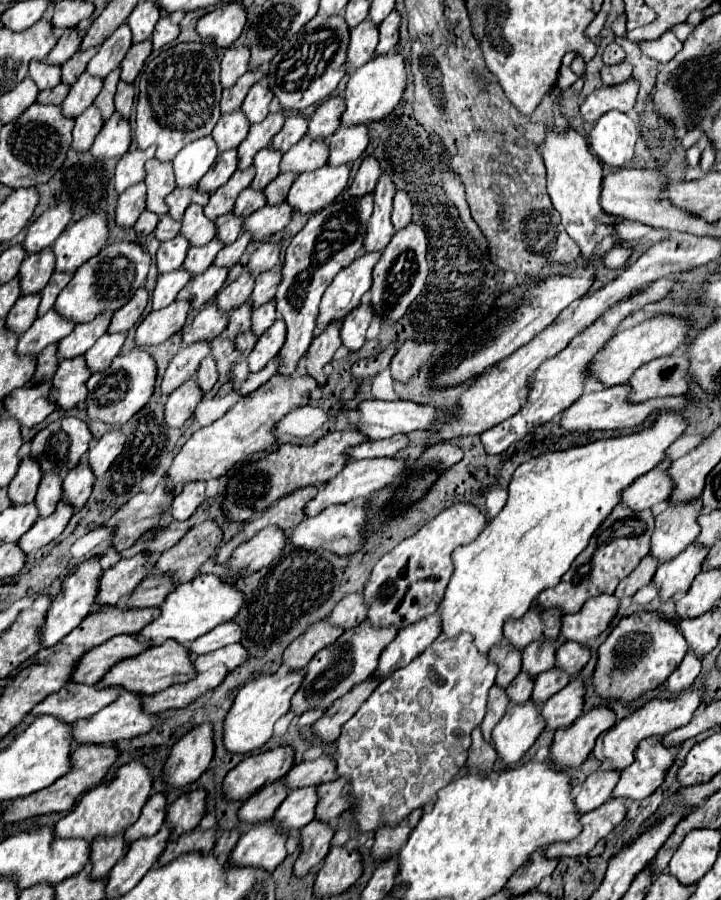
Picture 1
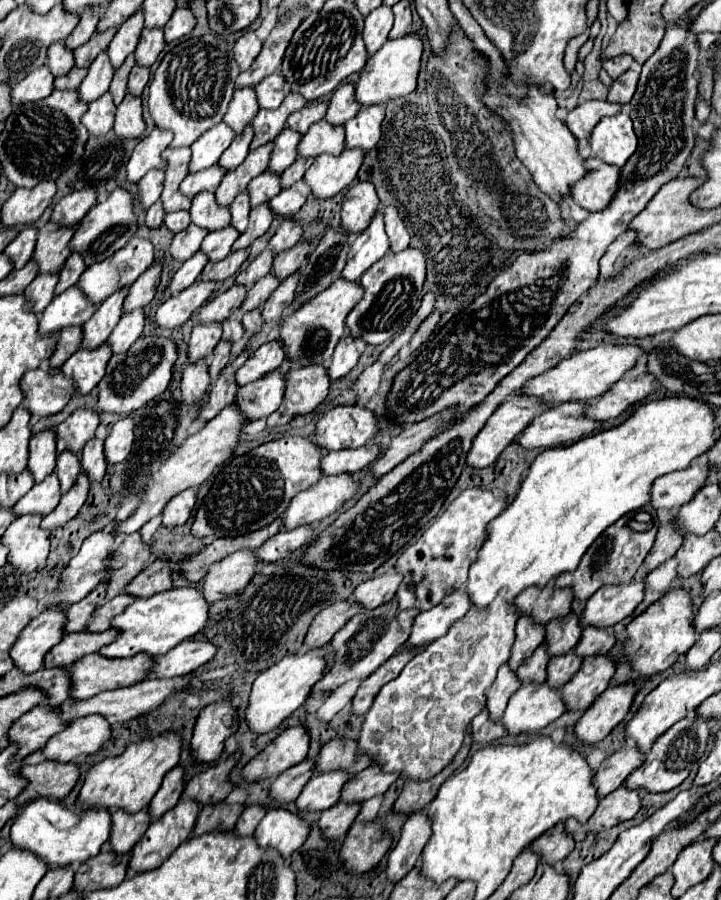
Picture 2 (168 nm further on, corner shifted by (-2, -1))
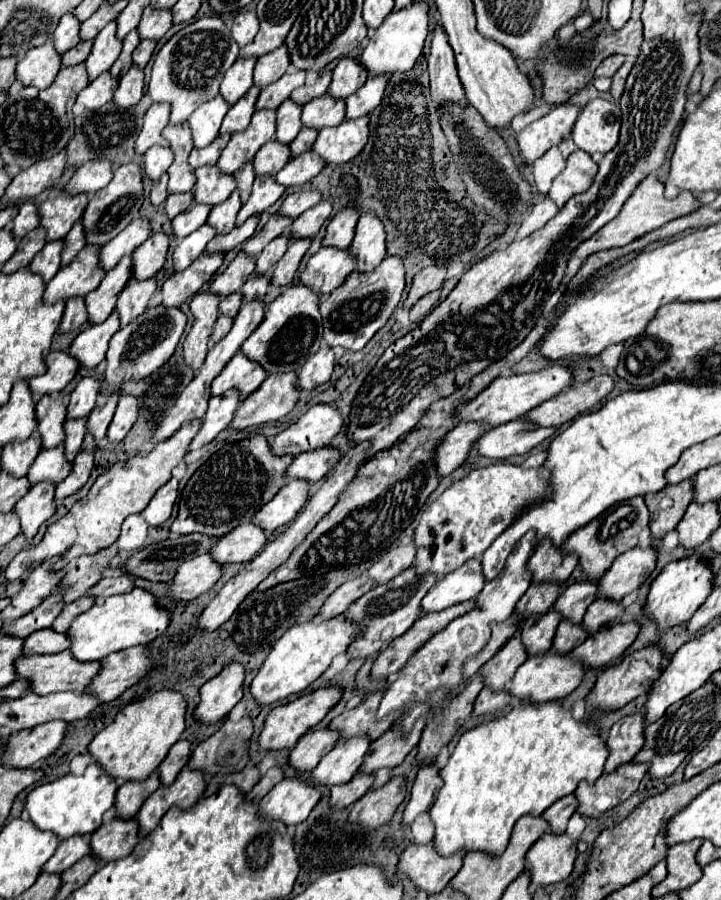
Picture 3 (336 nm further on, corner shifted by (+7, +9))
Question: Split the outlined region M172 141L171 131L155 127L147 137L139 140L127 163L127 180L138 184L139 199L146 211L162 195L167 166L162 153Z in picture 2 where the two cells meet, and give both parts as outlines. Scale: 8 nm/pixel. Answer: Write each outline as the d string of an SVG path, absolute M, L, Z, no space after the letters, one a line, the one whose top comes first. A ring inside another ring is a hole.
M158 127L147 137L139 140L127 163L128 182L137 183L150 170L165 169L167 161L162 157L162 153L172 141L171 131Z
M165 169L148 171L142 179L137 181L139 187L139 199L143 209L146 211L160 200L163 190L163 181L165 180Z

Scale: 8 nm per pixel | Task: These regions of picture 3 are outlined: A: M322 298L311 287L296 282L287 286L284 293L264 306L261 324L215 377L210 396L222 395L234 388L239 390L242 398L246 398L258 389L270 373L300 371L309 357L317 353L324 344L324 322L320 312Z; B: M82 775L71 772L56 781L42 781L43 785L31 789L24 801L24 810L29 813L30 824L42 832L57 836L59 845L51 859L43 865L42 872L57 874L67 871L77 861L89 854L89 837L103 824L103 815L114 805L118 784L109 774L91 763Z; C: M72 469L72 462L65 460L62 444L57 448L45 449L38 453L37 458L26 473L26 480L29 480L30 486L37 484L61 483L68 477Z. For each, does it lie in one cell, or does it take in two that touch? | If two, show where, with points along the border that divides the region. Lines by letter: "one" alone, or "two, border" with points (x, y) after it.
A: two, border (240, 351), (242, 350), (250, 358), (256, 360), (268, 373)
B: two, border (88, 837), (86, 835), (70, 836), (60, 842)
C: one

